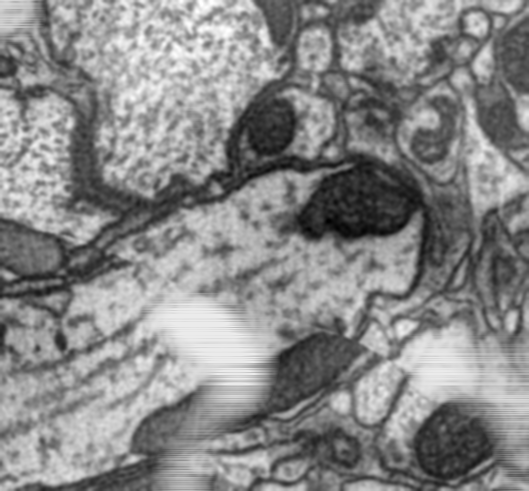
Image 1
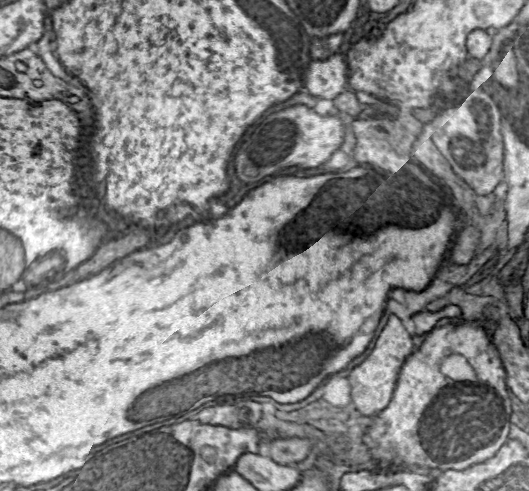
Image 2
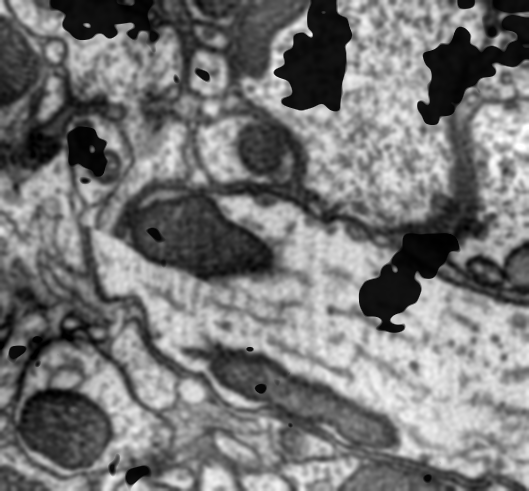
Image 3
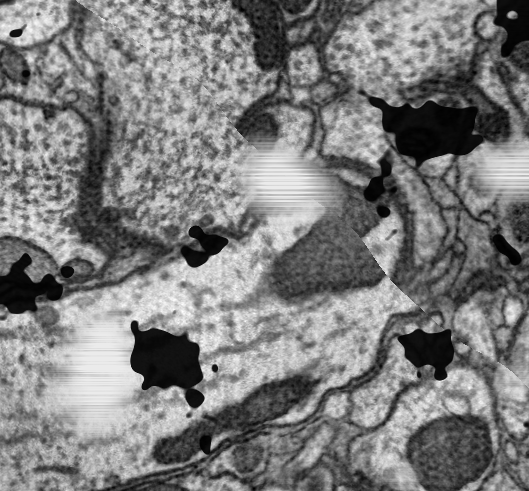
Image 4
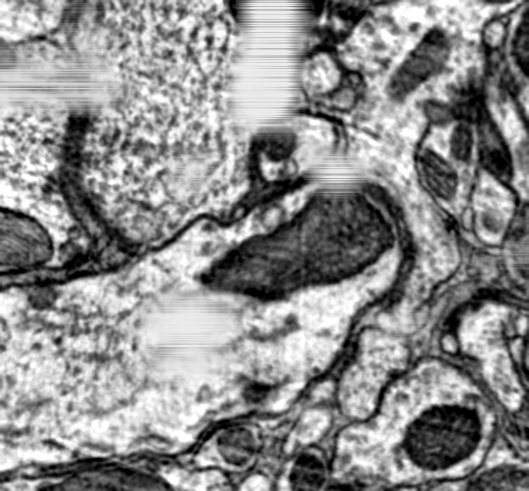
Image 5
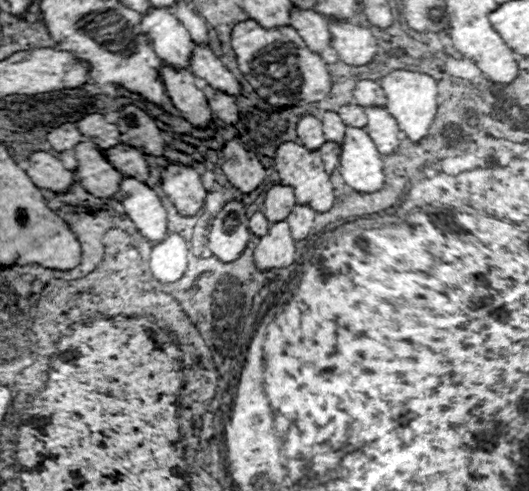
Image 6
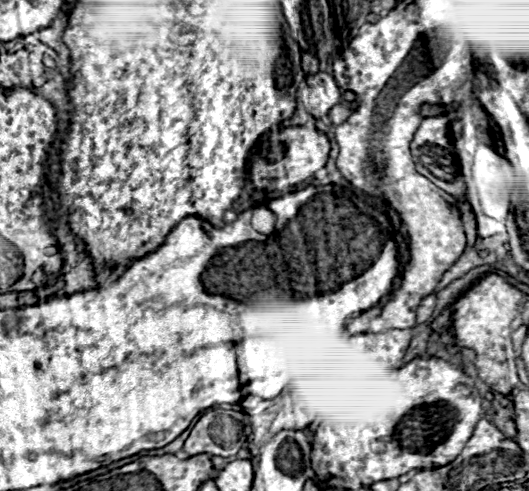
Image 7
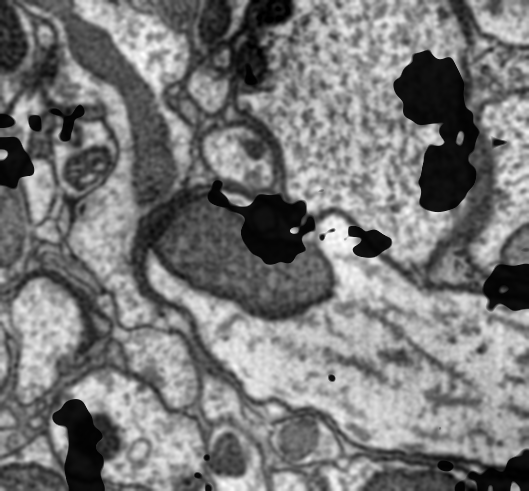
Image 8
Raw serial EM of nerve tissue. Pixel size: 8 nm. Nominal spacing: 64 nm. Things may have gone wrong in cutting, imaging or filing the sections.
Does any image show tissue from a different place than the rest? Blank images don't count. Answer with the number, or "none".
6

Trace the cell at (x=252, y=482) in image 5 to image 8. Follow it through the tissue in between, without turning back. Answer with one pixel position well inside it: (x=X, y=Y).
(x=289, y=488)

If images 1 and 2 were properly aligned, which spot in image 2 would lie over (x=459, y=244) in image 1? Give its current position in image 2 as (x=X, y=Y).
(x=490, y=245)

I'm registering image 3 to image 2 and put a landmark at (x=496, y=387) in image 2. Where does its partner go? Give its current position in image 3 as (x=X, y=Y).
(x=26, y=396)

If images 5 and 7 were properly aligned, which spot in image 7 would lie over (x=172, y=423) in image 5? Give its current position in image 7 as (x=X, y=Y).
(x=166, y=415)

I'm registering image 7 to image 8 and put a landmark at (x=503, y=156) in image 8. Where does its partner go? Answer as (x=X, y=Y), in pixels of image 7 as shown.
(x=24, y=157)

